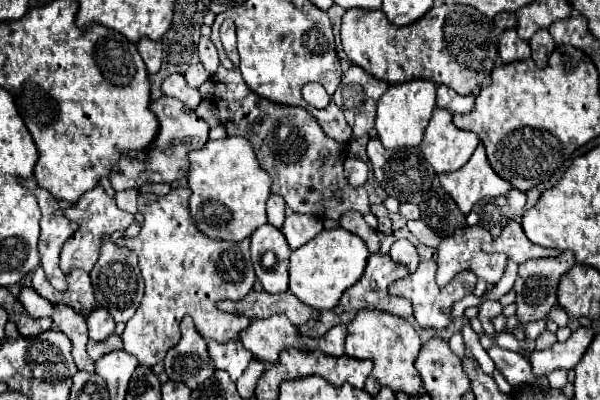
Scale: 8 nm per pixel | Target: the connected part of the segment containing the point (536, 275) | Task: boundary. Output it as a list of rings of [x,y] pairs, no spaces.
[[[562,251],[558,257],[540,257],[540,259],[530,259],[526,263],[520,265],[518,269],[518,279],[514,283],[514,291],[516,291],[516,305],[518,305],[518,321],[520,323],[528,323],[528,321],[536,321],[536,319],[544,319],[548,315],[548,311],[556,305],[558,299],[558,281],[560,277],[574,265],[574,253],[570,251]]]

